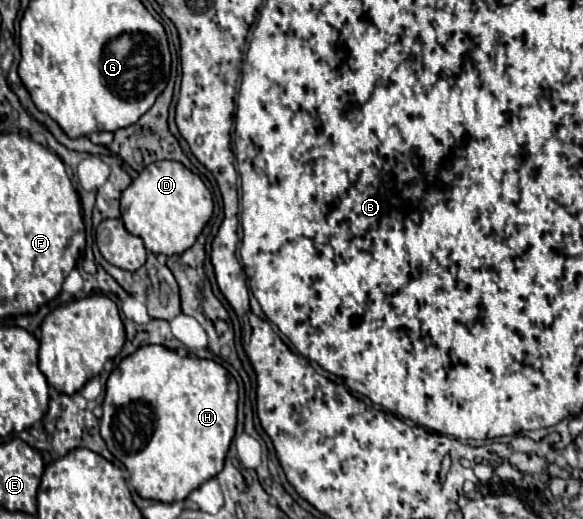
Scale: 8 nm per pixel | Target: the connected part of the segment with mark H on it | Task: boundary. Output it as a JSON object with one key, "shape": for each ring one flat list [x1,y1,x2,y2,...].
{"shape":[[148,344,148,346,140,346,134,354,126,356,118,368,110,374,108,382,106,382,106,394,104,394,104,414,100,418,100,434,106,440,108,450,126,466,128,476,132,486,136,488,136,492,142,498,150,498,150,500,160,500,160,502,182,502,192,490,196,490,200,484,204,484,206,480,214,478,222,466,224,466,224,458,228,454,230,442,234,438,236,432,236,404,238,404,238,384,232,378,232,374,218,362,214,360,206,360,206,358,196,358,196,356,180,356,176,350,164,348,160,344]]}

